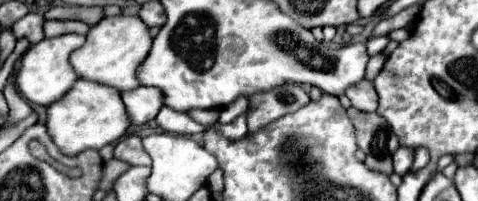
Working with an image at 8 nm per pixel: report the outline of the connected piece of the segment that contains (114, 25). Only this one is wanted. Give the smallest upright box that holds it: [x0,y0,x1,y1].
[70,16,152,92]

